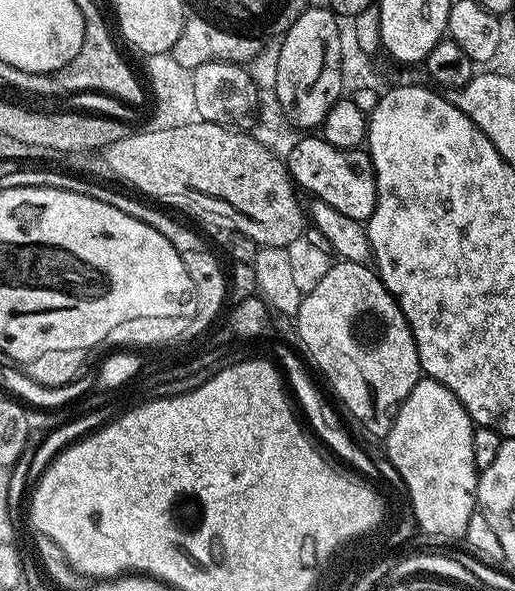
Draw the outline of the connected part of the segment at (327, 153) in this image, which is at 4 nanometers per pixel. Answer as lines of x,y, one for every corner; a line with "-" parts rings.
302,137
292,153
285,156
284,162
290,178
301,190
303,187
307,191
307,196
328,201
328,205
332,205
332,209
340,209
344,217
359,221
370,218
376,205
376,177
374,163
365,150
336,149
336,145
328,145
320,137

